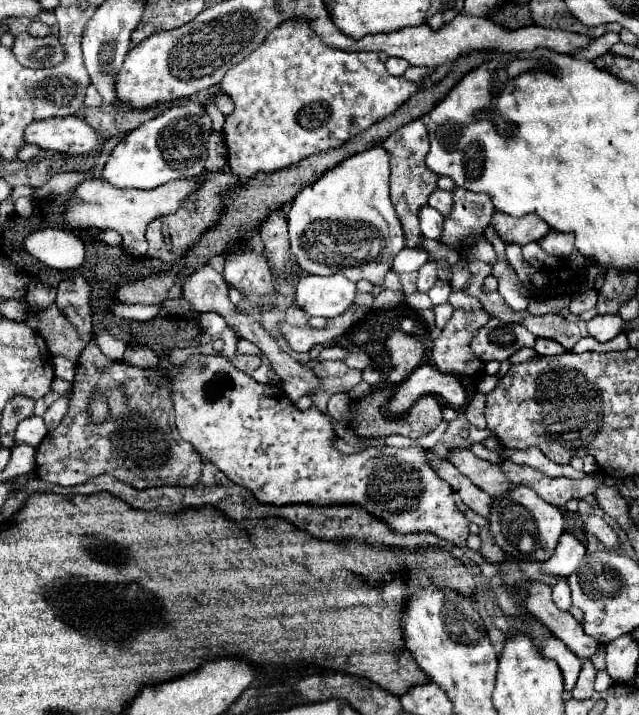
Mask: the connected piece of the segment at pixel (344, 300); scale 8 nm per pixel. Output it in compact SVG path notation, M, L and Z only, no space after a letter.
M308 275L298 281L296 301L308 315L338 317L354 305L356 283L344 275L316 277Z

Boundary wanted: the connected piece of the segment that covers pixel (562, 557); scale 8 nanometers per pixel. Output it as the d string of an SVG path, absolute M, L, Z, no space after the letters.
M564 533L560 537L560 543L558 543L554 555L542 565L542 571L550 573L550 575L568 577L584 559L584 551L586 551L584 545L574 535Z

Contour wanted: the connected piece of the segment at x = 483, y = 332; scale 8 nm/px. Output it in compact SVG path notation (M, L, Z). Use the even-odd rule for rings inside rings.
M492 317L484 327L480 327L480 331L476 331L470 349L484 363L492 359L504 361L512 357L520 347L534 347L534 341L536 337L522 325L504 323Z

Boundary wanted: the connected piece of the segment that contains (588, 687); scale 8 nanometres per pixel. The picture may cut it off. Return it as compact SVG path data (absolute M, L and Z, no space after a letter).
M586 659L582 663L582 671L580 671L580 677L572 689L572 697L574 699L590 699L592 693L594 693L594 677L596 677L596 669L592 665L590 659Z

